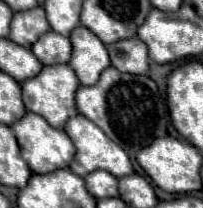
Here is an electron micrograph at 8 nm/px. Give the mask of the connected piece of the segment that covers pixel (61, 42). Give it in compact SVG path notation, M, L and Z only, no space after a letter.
M50 30L38 38L38 42L32 46L32 52L42 64L66 64L72 54L70 38Z

